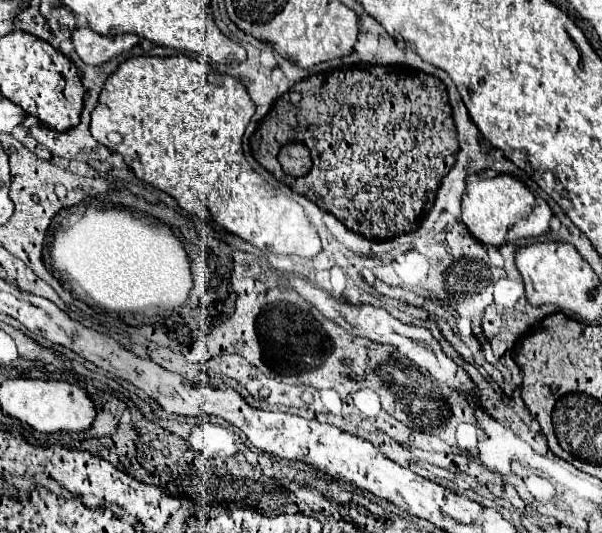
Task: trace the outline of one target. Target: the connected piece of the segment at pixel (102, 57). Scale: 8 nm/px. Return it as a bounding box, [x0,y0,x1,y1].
[72,27,138,67]

